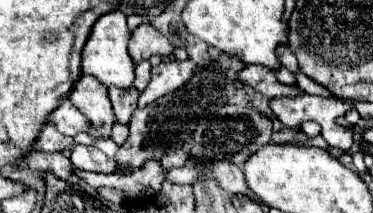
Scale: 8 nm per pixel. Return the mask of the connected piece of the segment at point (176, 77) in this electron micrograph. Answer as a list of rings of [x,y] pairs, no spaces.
[[[191,59],[167,61],[167,63],[161,63],[159,67],[153,67],[151,83],[141,93],[139,107],[145,107],[145,105],[153,103],[155,99],[159,99],[167,93],[173,93],[175,89],[185,85],[191,79],[191,75],[195,73],[195,69],[197,69],[197,65]]]

